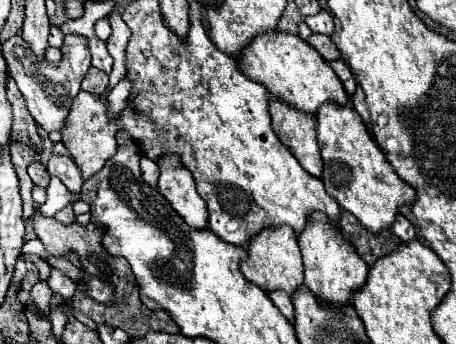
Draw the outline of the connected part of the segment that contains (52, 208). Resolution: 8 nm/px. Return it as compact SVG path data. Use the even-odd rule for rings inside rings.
M50 177L50 185L46 193L48 193L46 203L38 207L44 217L53 217L58 211L70 205L70 199L74 197L74 193L68 193L66 187L62 187L62 183L54 177Z

